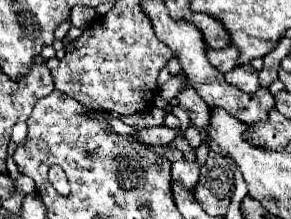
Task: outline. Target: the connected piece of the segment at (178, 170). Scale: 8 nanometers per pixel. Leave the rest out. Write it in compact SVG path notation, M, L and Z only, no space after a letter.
M181 160L181 162L175 162L171 166L171 176L177 178L179 182L183 182L187 188L193 188L197 178L199 178L199 164L193 160Z

